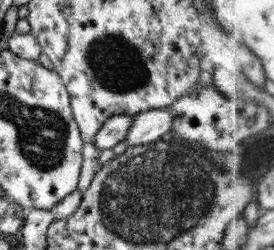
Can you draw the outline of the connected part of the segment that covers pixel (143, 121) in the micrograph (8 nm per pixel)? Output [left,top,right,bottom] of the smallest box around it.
[124,109,173,147]

